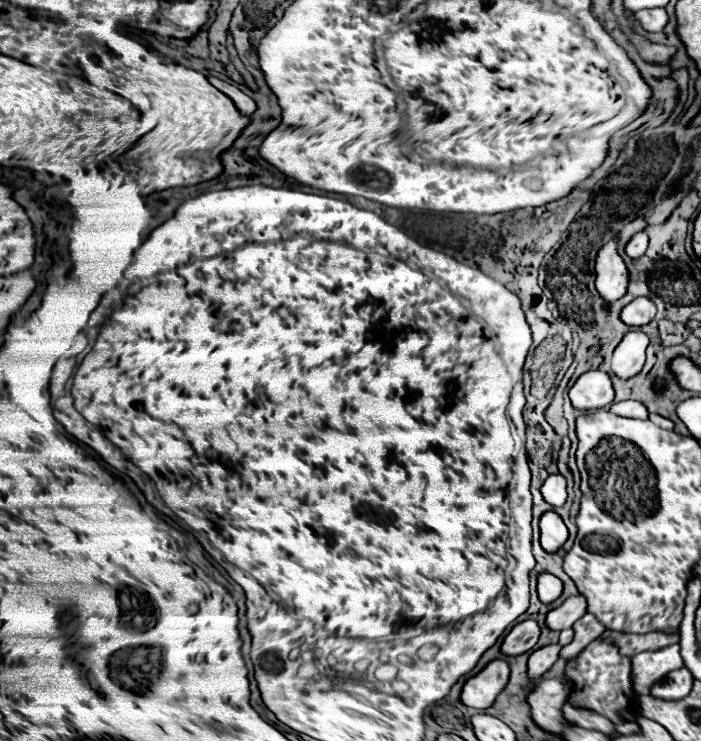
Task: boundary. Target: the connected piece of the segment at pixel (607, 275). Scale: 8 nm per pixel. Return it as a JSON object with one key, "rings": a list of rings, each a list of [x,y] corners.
{"rings":[[[615,238],[603,246],[597,254],[597,292],[603,298],[605,306],[609,306],[611,302],[619,300],[625,296],[627,292],[627,280],[629,280],[629,272],[625,268],[623,258],[617,254],[617,244]]]}

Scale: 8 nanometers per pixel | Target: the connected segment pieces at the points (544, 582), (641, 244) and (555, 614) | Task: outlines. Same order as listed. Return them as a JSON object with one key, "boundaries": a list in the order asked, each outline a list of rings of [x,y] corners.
{"boundaries":[[[[541,572],[537,576],[537,592],[539,592],[539,600],[543,604],[551,604],[561,596],[563,582],[549,572]]],[[[637,232],[633,234],[633,238],[627,242],[625,246],[625,254],[631,256],[631,258],[639,258],[643,256],[647,250],[647,234],[645,232]]],[[[581,594],[567,598],[559,608],[553,608],[547,614],[547,626],[551,630],[565,630],[571,628],[583,614],[587,612],[587,602]]]]}

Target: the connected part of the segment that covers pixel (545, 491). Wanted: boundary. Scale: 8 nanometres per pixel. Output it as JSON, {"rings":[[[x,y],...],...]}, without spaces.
{"rings":[[[553,474],[545,480],[545,484],[541,486],[541,494],[545,498],[545,502],[549,502],[551,506],[563,506],[567,500],[567,490],[565,490],[567,482],[565,476],[561,474]]]}

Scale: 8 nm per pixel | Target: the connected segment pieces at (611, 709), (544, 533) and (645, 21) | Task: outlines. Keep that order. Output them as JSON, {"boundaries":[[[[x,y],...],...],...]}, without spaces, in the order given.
{"boundaries":[[[[595,640],[591,642],[575,660],[567,662],[565,676],[573,682],[575,690],[571,692],[569,700],[577,708],[587,708],[597,714],[603,714],[613,724],[621,724],[623,710],[629,708],[633,700],[633,688],[631,688],[631,660],[623,658],[615,646]]],[[[553,510],[541,516],[541,546],[547,552],[557,552],[567,540],[567,526],[559,514]]],[[[663,8],[653,10],[639,10],[635,14],[635,20],[641,24],[645,32],[661,32],[667,24],[667,12]]]]}

